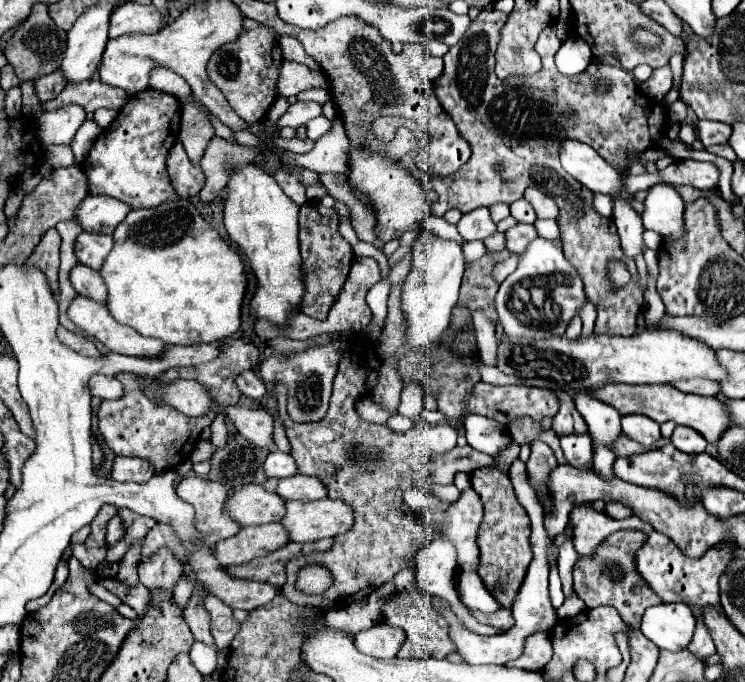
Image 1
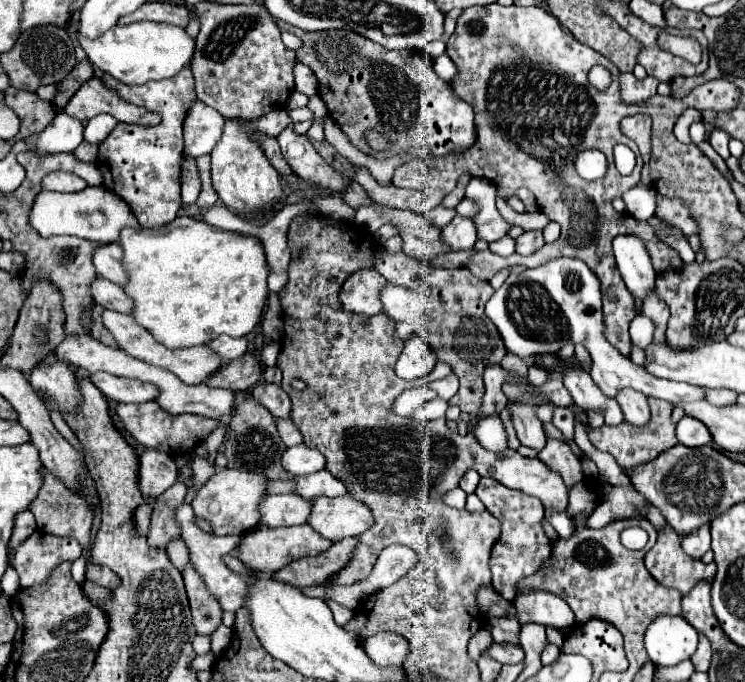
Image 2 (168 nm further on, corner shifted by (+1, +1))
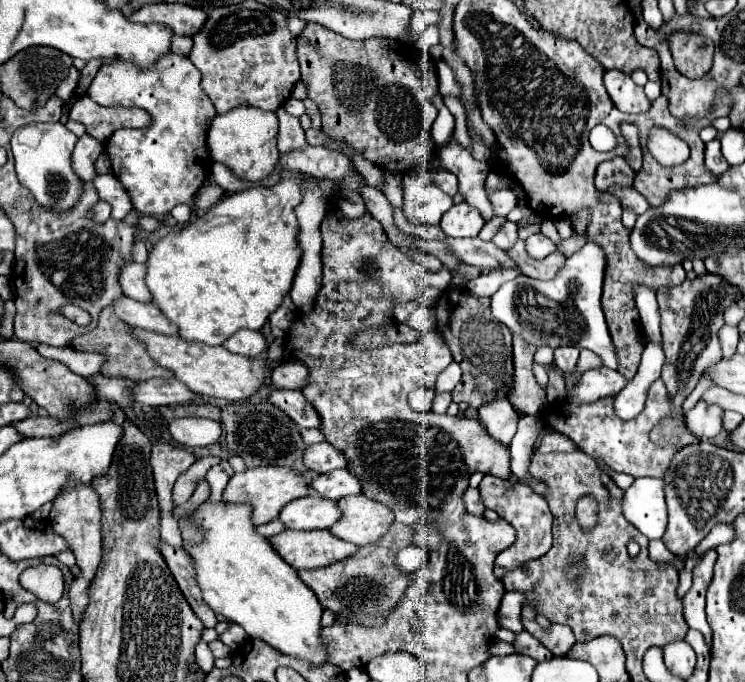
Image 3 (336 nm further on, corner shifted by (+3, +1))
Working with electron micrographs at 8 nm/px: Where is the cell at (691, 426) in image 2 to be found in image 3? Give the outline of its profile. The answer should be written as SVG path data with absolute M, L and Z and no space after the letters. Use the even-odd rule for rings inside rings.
M698 401L686 413L686 425L700 441L710 439L722 431L722 415L724 415L724 411L720 407Z

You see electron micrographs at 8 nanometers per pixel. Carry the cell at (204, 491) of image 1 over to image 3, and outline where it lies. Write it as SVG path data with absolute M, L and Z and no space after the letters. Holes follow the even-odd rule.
M268 465L268 467L256 467L256 469L248 469L244 473L236 473L228 481L222 499L228 503L250 503L254 507L252 521L256 525L264 525L264 523L276 519L286 503L300 499L300 497L306 497L308 493L310 493L308 481L298 471L292 471L290 467Z

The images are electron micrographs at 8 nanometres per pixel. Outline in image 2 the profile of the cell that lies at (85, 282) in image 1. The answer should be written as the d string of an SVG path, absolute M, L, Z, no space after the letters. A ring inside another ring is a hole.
M96 277L90 285L92 289L92 297L98 305L106 307L106 309L112 309L112 311L120 311L120 313L128 313L130 307L132 307L132 301L130 297L124 293L124 289L104 277Z

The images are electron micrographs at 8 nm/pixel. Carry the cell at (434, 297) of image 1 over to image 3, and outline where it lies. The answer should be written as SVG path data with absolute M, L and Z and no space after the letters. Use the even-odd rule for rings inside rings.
M468 203L452 205L440 221L442 231L448 237L476 237L484 225L484 219L480 219L480 213L474 211L474 207L468 207Z

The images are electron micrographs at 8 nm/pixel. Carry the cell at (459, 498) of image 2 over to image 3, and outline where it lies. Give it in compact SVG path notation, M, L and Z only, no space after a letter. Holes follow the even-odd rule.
M468 489L464 493L464 503L466 503L466 509L476 515L476 517L484 517L484 505L482 505L482 499L480 499L480 491L478 489Z

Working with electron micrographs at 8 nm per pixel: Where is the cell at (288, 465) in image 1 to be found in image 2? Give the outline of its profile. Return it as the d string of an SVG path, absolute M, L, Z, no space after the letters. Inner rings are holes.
M296 445L296 447L288 447L282 453L282 467L290 473L290 475L308 475L308 473L316 473L320 469L324 469L324 457L310 447L304 445Z

